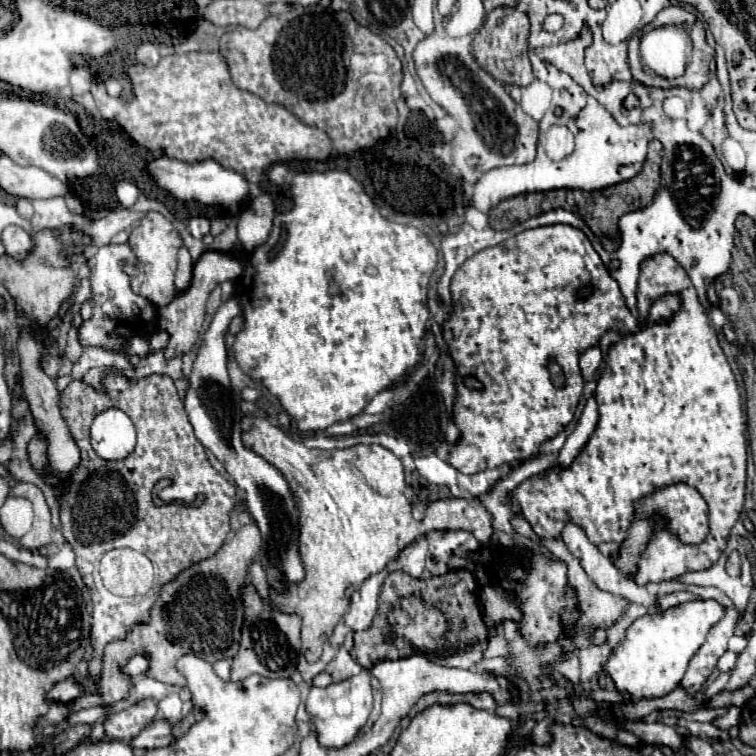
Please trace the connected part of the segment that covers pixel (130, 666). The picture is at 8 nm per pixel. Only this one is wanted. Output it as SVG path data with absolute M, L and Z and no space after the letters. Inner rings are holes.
M135 654L135 656L123 666L123 670L125 670L127 674L131 674L133 678L137 678L137 676L141 676L141 674L147 670L147 666L149 666L149 662L147 662L145 654Z

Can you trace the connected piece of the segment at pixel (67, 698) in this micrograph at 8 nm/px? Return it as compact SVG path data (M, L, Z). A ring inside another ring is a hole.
M67 678L65 682L59 682L59 684L53 686L53 690L49 692L49 700L69 704L69 702L73 702L79 694L81 694L81 686L75 684L73 678Z

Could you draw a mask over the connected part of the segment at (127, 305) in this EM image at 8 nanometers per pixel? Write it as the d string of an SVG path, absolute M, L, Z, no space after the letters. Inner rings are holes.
M107 244L89 258L89 280L93 292L93 316L79 326L79 342L83 348L103 348L109 352L121 352L133 336L149 336L157 332L155 306L131 290L131 278L121 270L121 260L137 264L137 256L129 244Z

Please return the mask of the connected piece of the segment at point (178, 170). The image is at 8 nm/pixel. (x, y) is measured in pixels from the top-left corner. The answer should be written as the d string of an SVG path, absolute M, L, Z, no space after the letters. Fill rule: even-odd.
M159 158L149 164L149 172L155 176L157 184L171 192L179 200L197 200L201 204L219 204L225 206L229 212L239 212L241 204L245 202L249 194L249 182L243 174L237 174L233 170L223 168L215 160L203 160L195 164L187 164L173 158Z

